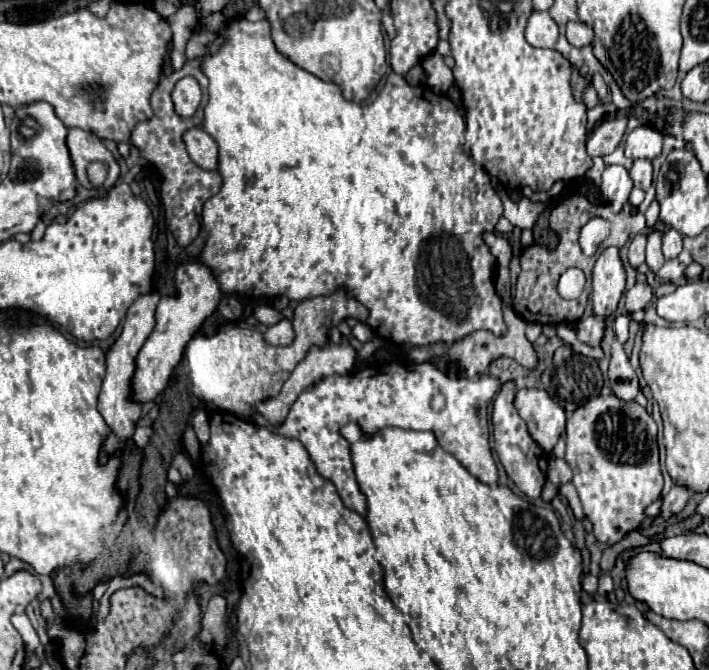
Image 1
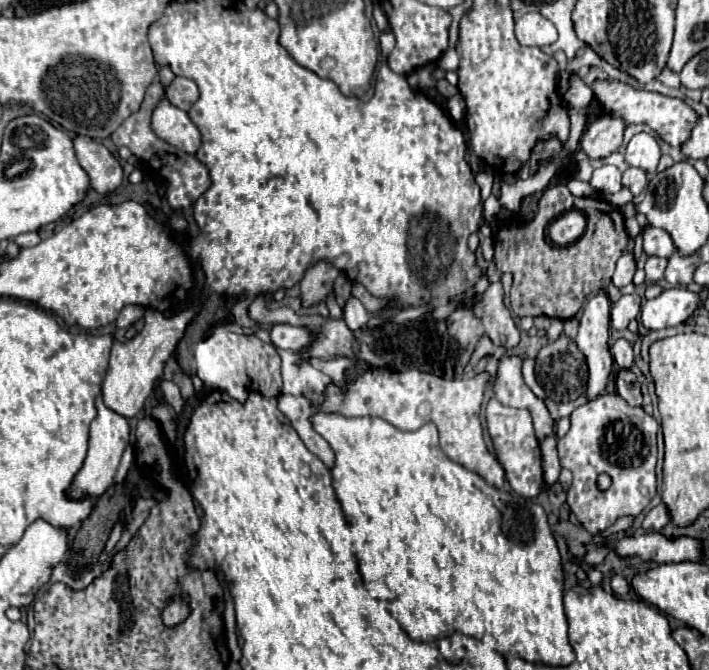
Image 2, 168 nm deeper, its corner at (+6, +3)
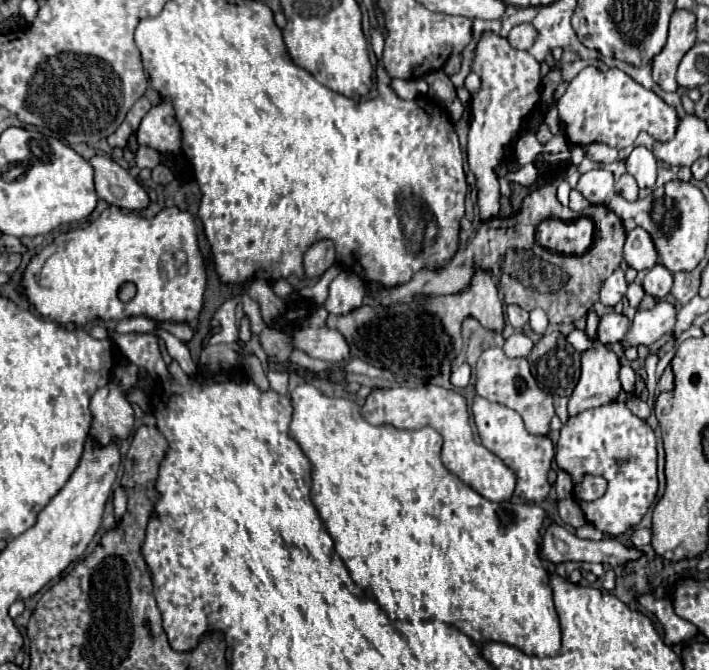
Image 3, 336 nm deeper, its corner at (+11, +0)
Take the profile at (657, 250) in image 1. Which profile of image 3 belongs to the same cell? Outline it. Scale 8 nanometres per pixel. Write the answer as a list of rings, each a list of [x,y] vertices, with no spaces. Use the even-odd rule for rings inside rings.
[[[657,263],[653,269],[647,271],[647,275],[643,279],[643,289],[645,289],[645,293],[661,299],[661,297],[665,297],[669,293],[671,283],[673,283],[671,271],[665,269],[661,263]]]

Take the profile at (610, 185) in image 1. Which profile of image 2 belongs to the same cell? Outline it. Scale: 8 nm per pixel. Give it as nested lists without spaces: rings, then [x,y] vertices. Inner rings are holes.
[[[602,166],[602,168],[596,168],[594,170],[592,180],[590,180],[590,186],[596,192],[602,192],[602,194],[618,192],[622,188],[620,180],[622,180],[622,172],[616,166]]]

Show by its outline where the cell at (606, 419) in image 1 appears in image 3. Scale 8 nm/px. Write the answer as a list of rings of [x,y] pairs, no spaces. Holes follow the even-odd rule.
[[[611,401],[607,405],[587,409],[569,417],[563,425],[555,461],[557,467],[567,471],[573,485],[579,485],[585,475],[601,475],[607,479],[607,495],[595,501],[577,499],[585,519],[607,535],[621,535],[629,527],[635,527],[657,495],[657,449],[655,433],[647,421],[635,417],[623,401]]]

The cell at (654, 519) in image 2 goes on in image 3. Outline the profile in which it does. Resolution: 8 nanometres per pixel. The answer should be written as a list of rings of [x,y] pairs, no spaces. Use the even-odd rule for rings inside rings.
[[[643,527],[635,529],[631,535],[631,541],[635,547],[643,547],[643,545],[651,543],[651,529],[643,529]]]

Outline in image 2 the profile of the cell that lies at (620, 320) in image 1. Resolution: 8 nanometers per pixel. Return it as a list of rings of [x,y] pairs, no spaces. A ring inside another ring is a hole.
[[[618,340],[610,350],[612,350],[612,356],[620,368],[630,368],[634,364],[634,354],[626,340]]]

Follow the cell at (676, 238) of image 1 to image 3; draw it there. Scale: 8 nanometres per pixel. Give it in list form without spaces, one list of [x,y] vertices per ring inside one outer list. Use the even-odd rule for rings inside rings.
[[[635,227],[633,231],[627,233],[623,259],[627,261],[627,265],[635,267],[637,271],[651,269],[659,261],[657,247],[655,247],[653,239],[649,237],[649,233],[645,233],[645,229]]]

